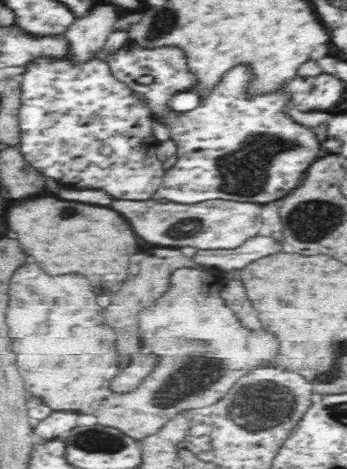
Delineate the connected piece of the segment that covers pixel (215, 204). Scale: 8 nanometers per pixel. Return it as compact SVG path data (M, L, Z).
M217 199L217 201L201 202L189 207L177 203L153 203L153 201L115 201L111 205L115 211L121 211L137 235L141 235L147 243L163 245L163 247L195 247L195 249L235 249L243 245L253 235L259 233L261 227L261 205L255 203L237 203L236 201Z

